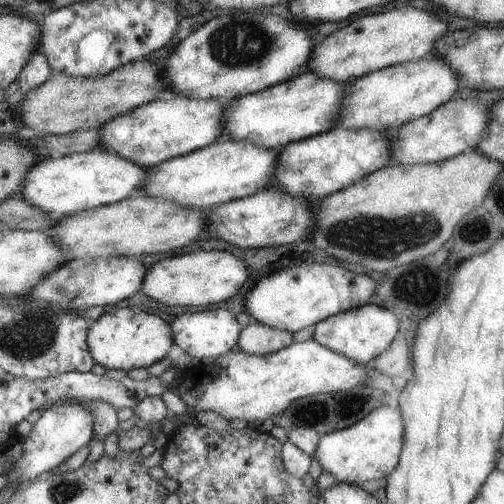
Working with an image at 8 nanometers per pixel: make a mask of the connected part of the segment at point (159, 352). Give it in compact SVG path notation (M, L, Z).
M116 308L102 314L89 329L88 343L95 362L105 369L126 370L147 368L167 356L172 344L172 332L167 322L145 312L133 313L133 308Z

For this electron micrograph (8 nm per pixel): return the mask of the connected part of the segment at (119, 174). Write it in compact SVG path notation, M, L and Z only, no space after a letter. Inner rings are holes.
M95 149L59 158L47 157L39 161L25 175L21 194L31 206L62 218L75 211L113 204L140 192L145 177L146 169L140 165L115 153Z

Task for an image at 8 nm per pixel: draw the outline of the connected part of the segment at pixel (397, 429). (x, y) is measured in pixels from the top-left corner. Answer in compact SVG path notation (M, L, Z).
M383 401L381 406L349 427L321 435L311 460L317 460L321 470L331 474L335 483L357 485L365 480L385 478L396 467L403 446L403 436L404 423L400 410L388 407Z

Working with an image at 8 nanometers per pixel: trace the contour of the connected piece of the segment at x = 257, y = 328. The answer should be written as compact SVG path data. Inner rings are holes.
M251 321L242 328L236 340L240 350L250 355L267 355L281 350L291 342L292 333L271 328L257 321Z

